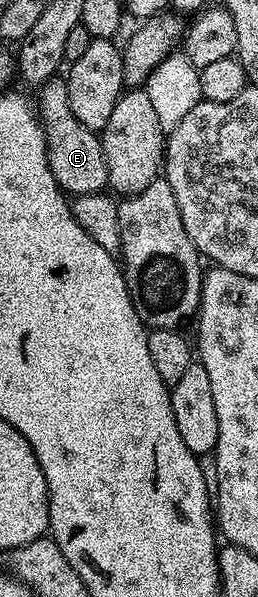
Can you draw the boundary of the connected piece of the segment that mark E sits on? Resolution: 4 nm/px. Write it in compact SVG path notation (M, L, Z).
M57 75L39 86L40 94L34 97L34 108L44 128L48 148L48 166L65 194L73 198L91 193L103 193L109 188L108 168L104 158L104 142L93 130L82 127L70 111L68 82Z

